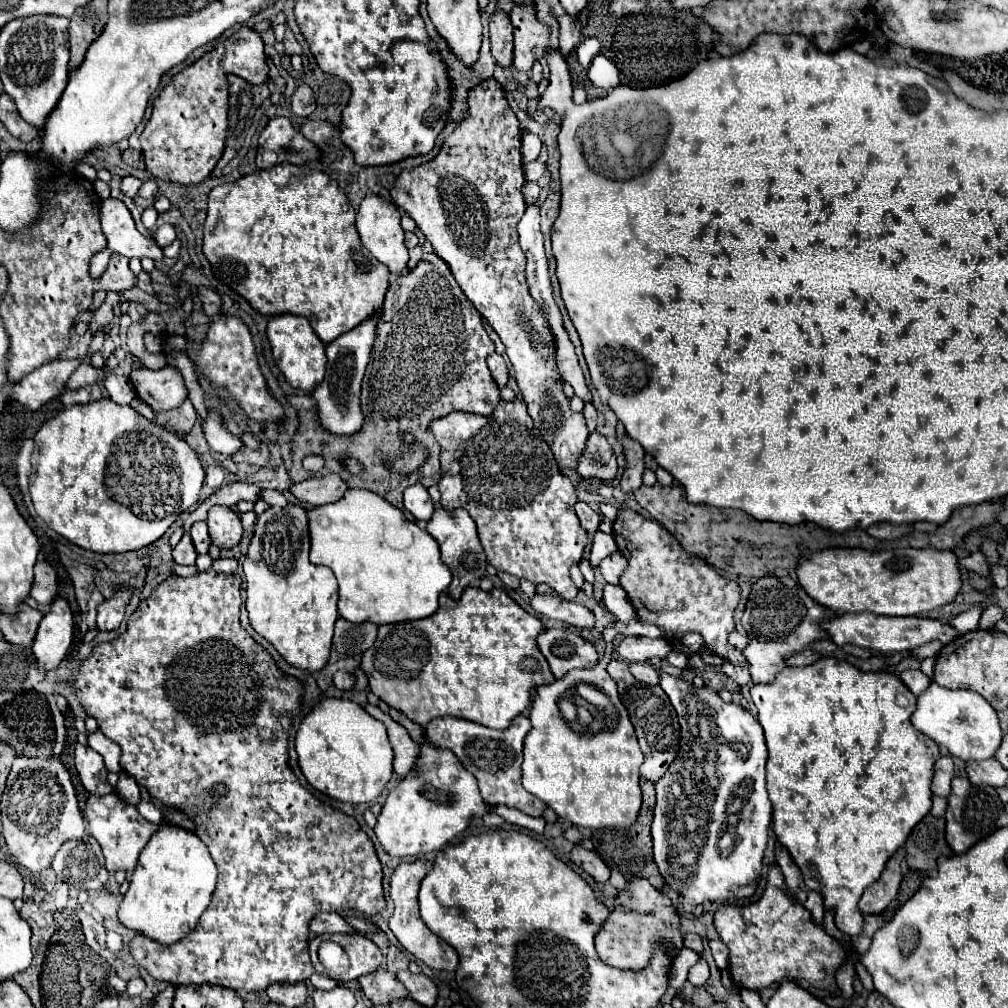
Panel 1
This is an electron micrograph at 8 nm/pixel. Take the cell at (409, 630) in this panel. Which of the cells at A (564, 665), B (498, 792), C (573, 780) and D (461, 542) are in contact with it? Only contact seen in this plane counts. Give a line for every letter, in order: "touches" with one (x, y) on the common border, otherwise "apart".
A: touches (544, 655)
B: touches (473, 721)
C: touches (535, 690)
D: touches (460, 595)

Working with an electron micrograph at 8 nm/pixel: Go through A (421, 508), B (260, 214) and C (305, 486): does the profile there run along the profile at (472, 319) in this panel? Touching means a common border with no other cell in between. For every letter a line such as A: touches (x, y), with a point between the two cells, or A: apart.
A: touches (407, 487)
B: touches (385, 294)
C: touches (337, 475)

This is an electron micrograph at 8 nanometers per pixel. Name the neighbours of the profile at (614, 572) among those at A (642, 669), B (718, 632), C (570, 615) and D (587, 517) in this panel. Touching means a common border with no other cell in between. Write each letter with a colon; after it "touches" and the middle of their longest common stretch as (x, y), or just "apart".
A: apart
B: touches (626, 565)
C: apart
D: apart

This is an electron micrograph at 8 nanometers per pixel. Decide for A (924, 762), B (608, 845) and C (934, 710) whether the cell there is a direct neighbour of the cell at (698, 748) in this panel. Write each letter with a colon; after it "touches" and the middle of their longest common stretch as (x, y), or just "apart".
A: touches (766, 769)
B: touches (655, 862)
C: apart

